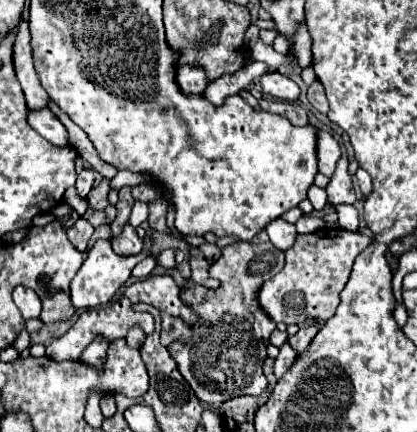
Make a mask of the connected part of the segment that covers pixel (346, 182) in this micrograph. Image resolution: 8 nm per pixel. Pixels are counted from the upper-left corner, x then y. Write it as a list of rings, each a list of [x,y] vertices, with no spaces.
[[[342,157],[338,161],[336,173],[326,187],[326,193],[328,193],[328,203],[334,205],[334,207],[342,205],[342,203],[352,205],[356,201],[356,193],[354,193],[354,187],[352,187],[352,177],[348,173],[348,159],[346,157]]]

